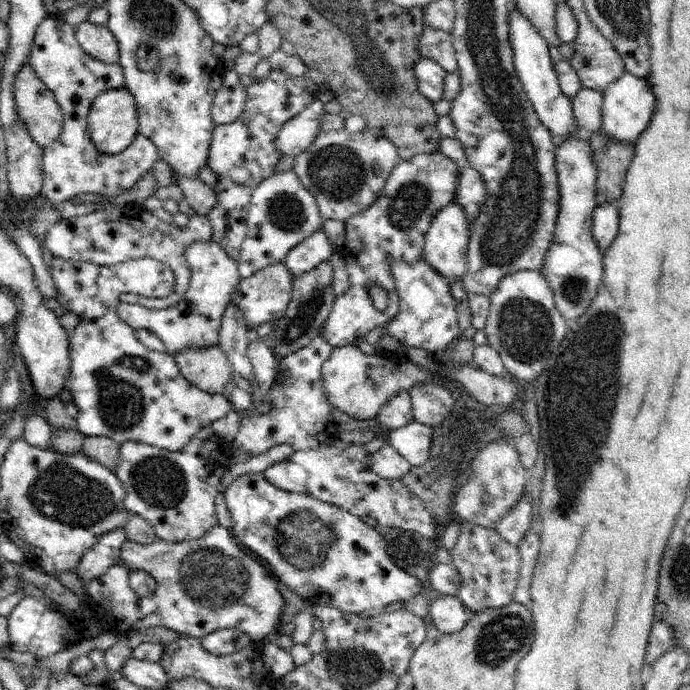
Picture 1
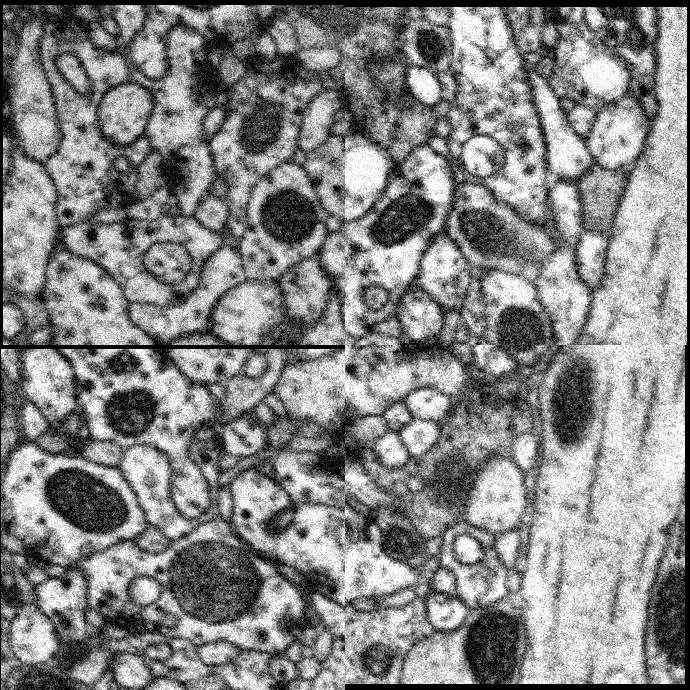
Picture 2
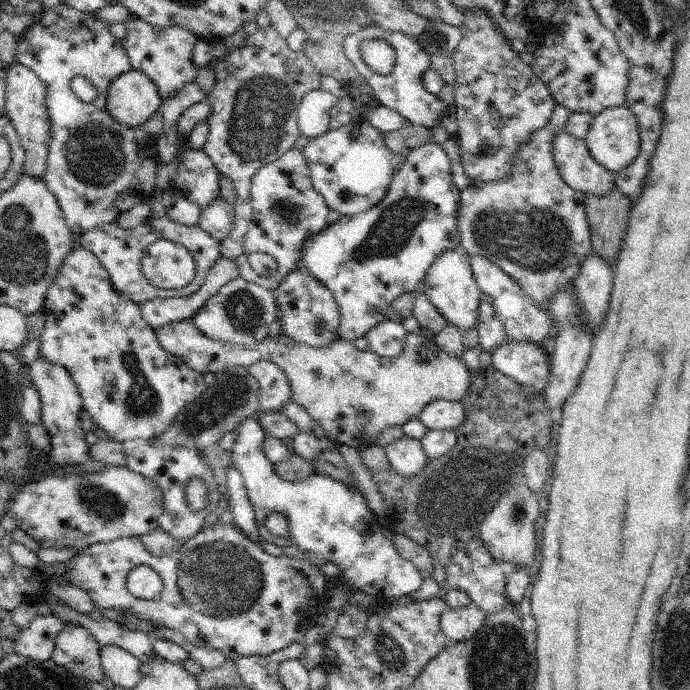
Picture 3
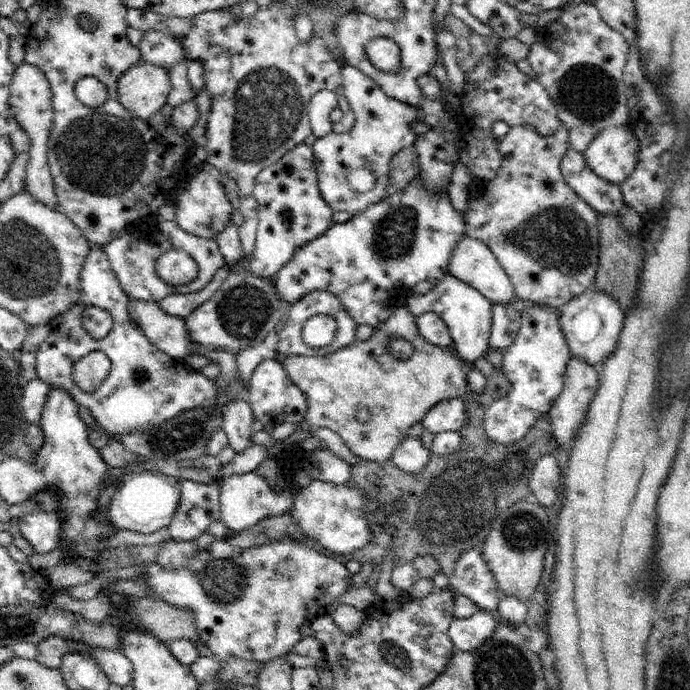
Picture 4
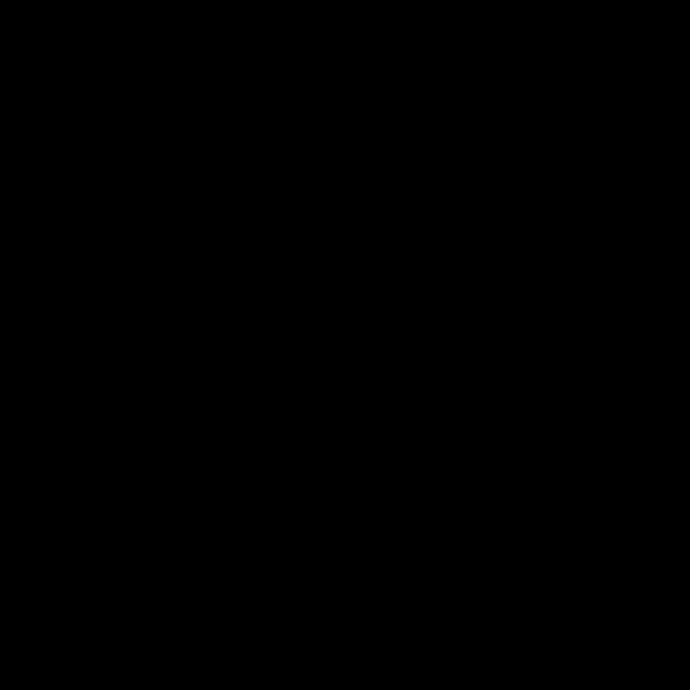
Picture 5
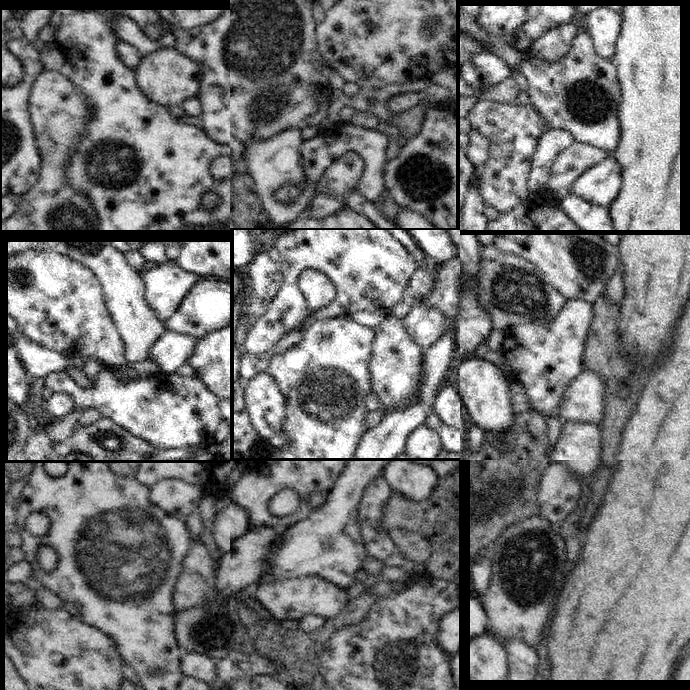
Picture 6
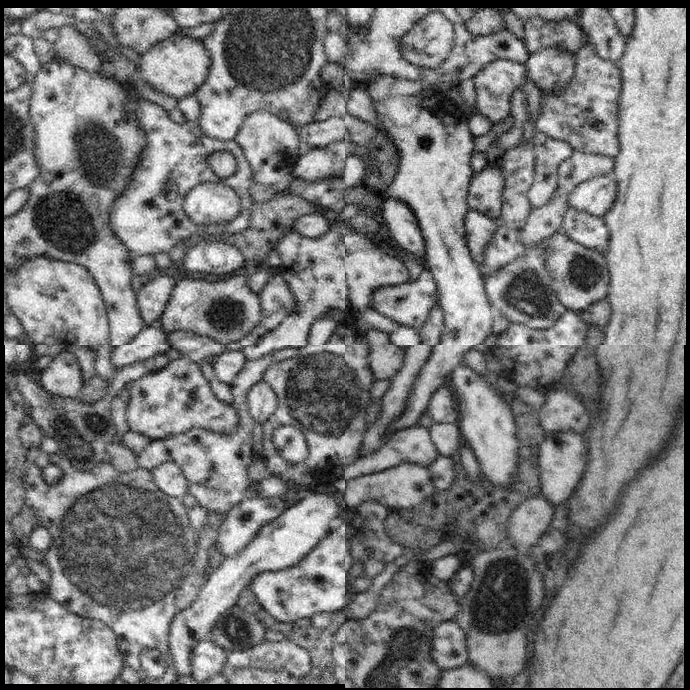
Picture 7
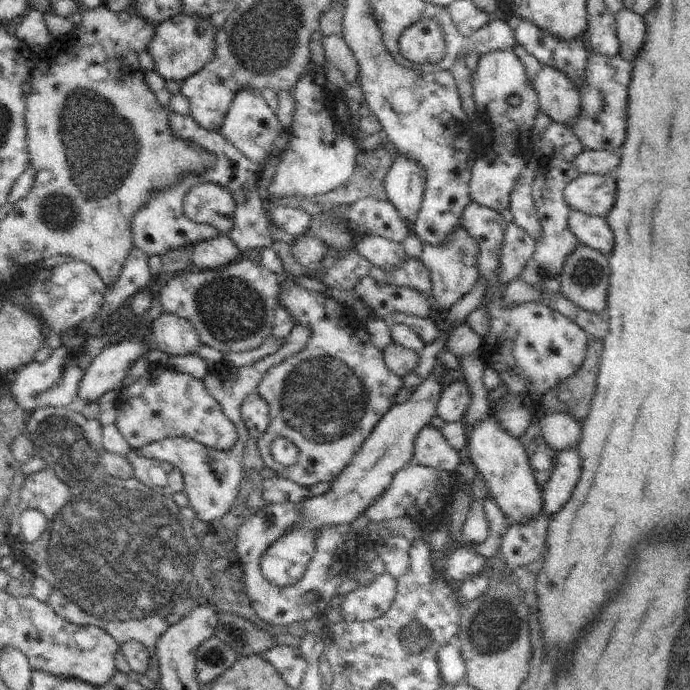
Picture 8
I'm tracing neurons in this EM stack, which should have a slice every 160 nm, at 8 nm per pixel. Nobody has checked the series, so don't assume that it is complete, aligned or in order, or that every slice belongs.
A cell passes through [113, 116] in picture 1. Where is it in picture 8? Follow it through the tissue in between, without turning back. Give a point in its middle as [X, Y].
[183, 46]

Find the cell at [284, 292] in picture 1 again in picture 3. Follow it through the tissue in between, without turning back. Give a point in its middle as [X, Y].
[240, 314]

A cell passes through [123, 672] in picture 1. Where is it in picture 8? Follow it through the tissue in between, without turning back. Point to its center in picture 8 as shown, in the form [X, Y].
[85, 652]

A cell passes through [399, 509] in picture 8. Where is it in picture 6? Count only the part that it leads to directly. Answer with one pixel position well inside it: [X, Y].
[417, 483]

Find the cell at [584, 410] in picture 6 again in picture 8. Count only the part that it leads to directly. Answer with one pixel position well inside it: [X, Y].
[560, 432]

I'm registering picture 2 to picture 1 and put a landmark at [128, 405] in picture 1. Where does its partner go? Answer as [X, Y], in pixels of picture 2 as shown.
[128, 409]

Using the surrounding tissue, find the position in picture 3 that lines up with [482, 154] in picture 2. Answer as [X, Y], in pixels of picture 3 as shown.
[486, 148]

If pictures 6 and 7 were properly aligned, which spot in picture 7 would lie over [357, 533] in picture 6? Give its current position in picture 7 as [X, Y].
[351, 529]

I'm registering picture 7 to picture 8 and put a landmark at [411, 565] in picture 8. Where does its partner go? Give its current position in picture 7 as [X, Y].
[404, 562]

